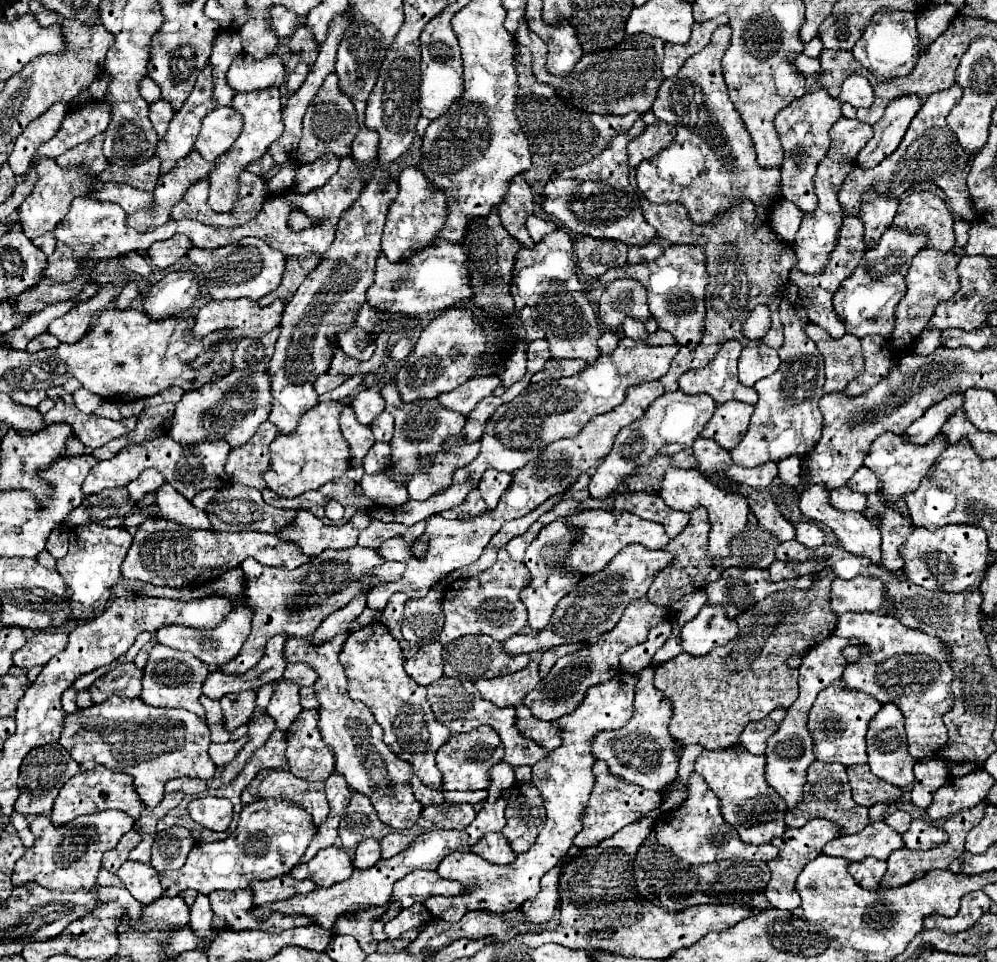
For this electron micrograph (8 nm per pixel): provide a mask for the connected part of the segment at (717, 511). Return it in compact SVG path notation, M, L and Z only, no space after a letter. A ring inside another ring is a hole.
M669 468L663 476L663 482L659 486L659 496L665 500L665 504L673 510L681 512L693 512L697 506L703 506L711 516L711 532L709 532L709 554L711 556L727 556L731 552L731 538L741 534L747 528L747 516L749 506L741 492L727 492L713 482L709 482L699 470L695 468Z

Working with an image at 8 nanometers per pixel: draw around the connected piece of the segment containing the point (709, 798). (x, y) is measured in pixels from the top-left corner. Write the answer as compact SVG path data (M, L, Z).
M693 772L689 776L689 796L685 800L685 806L681 810L673 810L673 814L661 814L655 820L655 836L657 842L665 848L669 848L675 856L679 856L687 864L709 864L725 858L745 858L745 860L773 860L777 856L777 848L771 844L765 846L753 846L747 842L741 842L737 830L729 826L719 810L717 796L705 786L705 780Z

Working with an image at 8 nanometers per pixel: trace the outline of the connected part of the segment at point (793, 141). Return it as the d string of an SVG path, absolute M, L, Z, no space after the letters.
M815 90L793 100L775 116L775 128L783 144L781 162L781 192L783 198L793 202L803 214L817 208L817 196L813 190L813 176L817 172L819 160L825 158L829 150L829 128L841 118L841 100L831 98L825 90Z

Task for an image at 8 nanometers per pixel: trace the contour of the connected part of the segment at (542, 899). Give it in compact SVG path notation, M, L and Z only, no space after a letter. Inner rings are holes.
M565 854L561 858L561 862L551 868L543 878L541 878L541 892L527 900L523 904L523 914L531 924L541 924L547 922L559 904L559 876L561 876L561 866L565 866L565 862L569 862L569 858L573 858L573 854Z

